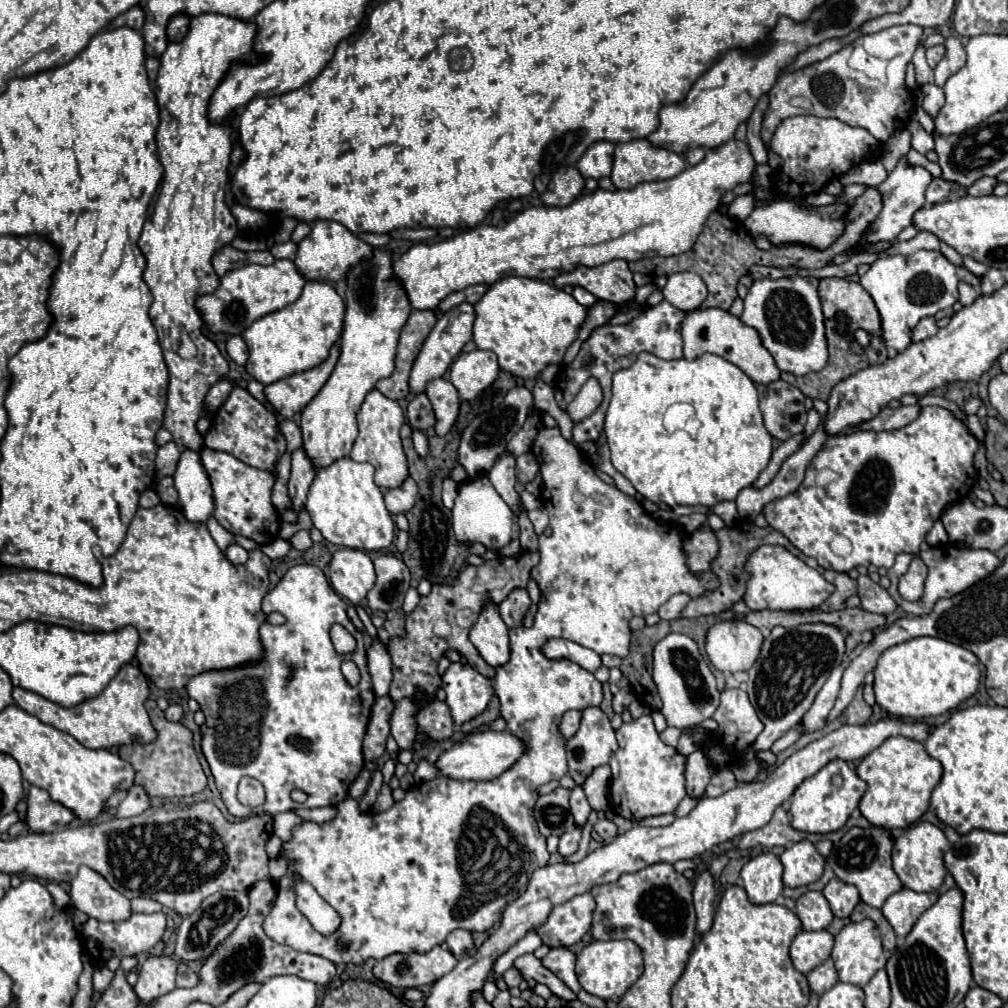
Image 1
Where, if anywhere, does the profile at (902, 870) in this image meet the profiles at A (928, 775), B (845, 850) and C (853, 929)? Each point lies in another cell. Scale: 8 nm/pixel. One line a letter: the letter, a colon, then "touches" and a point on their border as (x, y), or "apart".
A: touches (912, 824)
B: touches (891, 863)
C: apart

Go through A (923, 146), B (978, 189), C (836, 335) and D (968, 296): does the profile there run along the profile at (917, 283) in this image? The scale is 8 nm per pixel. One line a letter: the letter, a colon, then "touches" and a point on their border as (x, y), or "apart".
A: apart
B: apart
C: touches (878, 313)
D: touches (964, 283)

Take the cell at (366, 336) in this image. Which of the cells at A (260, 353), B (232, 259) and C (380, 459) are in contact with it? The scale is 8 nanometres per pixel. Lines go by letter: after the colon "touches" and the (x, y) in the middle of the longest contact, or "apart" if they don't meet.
A: touches (343, 321)
B: apart
C: touches (357, 421)

